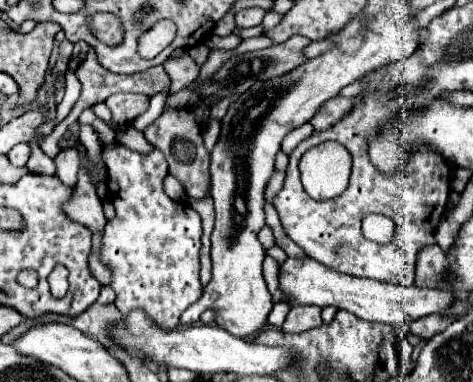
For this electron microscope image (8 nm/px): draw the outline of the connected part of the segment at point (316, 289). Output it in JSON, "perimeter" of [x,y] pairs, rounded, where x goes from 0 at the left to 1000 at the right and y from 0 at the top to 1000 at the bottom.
{"perimeter":[[[607,673],[603,694],[590,704],[590,762],[598,777],[615,788],[615,798],[708,798],[717,809],[734,809],[746,825],[772,835],[772,840],[801,840],[801,846],[827,846],[827,851],[865,851],[877,835],[890,835],[899,825],[924,819],[941,804],[949,804],[962,783],[949,767],[932,762],[886,762],[882,751],[852,751],[852,746],[827,746],[805,741],[789,730],[763,730],[746,720],[721,720],[704,704],[691,704],[687,694],[674,694],[666,678],[619,678]]]}

